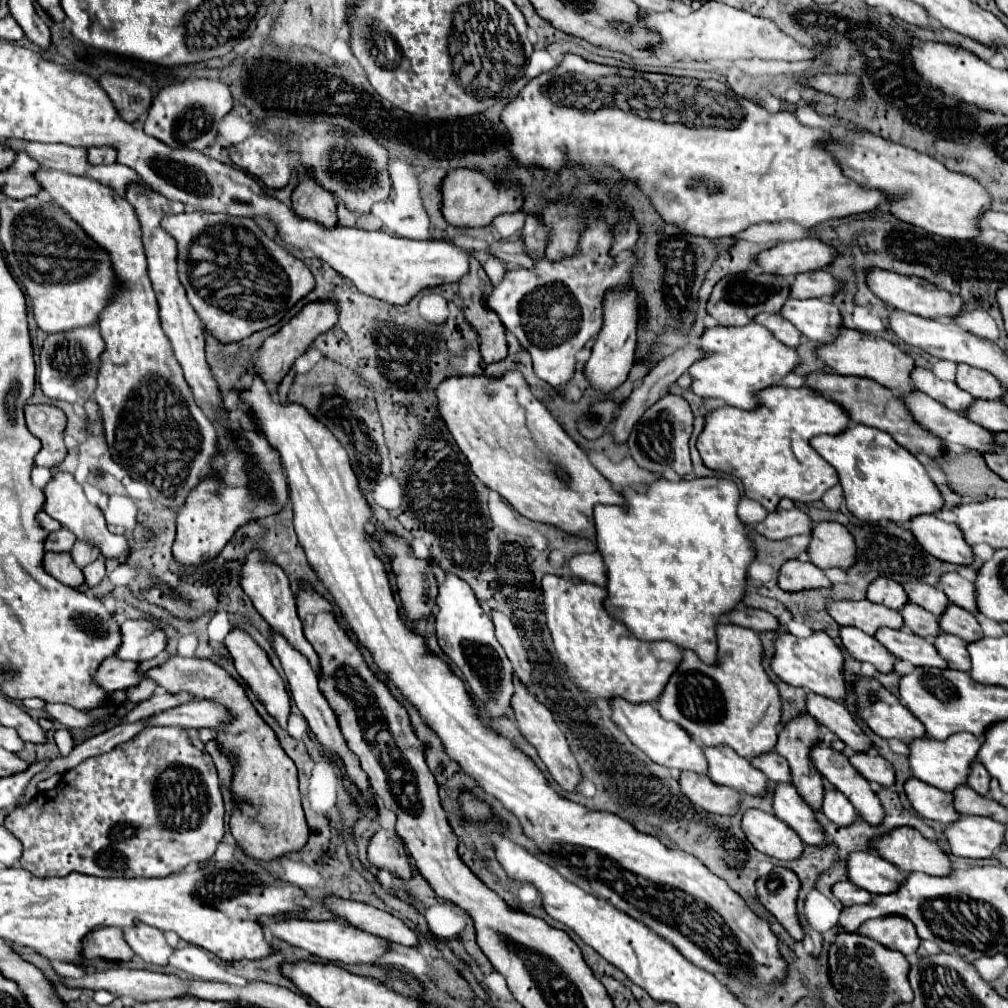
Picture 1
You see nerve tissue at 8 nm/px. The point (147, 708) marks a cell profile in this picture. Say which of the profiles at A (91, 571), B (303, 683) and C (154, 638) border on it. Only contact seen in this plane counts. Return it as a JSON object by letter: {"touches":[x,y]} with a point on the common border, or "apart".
{"A":"apart","B":"apart","C":"apart"}

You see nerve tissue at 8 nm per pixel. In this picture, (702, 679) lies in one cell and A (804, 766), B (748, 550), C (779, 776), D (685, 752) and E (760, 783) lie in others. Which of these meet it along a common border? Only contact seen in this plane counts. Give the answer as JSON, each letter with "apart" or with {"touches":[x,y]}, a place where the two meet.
{"A":{"touches":[777,737]},"B":{"touches":[717,649]},"C":{"touches":[762,755]},"D":{"touches":[679,725]},"E":{"touches":[731,749]}}

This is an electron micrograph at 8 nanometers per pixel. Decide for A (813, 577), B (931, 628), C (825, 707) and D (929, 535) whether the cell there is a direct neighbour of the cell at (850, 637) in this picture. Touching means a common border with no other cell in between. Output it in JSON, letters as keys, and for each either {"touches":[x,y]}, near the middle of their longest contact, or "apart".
{"A":"apart","B":"apart","C":"apart","D":"apart"}

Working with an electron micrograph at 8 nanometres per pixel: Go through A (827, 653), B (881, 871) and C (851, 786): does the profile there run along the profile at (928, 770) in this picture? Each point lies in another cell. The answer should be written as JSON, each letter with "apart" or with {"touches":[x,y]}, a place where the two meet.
{"A":"apart","B":"apart","C":"apart"}

